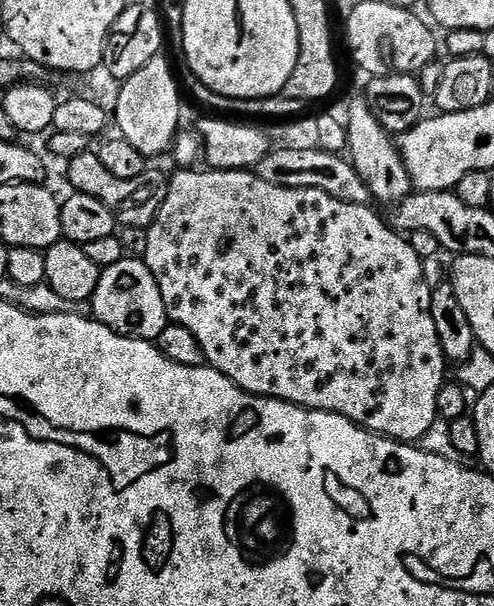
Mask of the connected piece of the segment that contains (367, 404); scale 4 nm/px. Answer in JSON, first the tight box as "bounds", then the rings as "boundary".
{"bounds":[144,168,448,444],"boundary":[[[178,168],[175,174],[169,175],[168,196],[164,196],[164,204],[156,216],[156,220],[145,231],[146,234],[146,254],[144,261],[146,267],[152,272],[156,284],[160,284],[160,296],[164,296],[164,308],[167,319],[173,325],[188,328],[196,340],[200,340],[200,348],[204,348],[204,356],[207,363],[219,370],[224,376],[228,376],[242,390],[250,394],[259,394],[262,398],[279,398],[281,402],[291,402],[293,406],[304,406],[307,410],[327,410],[329,414],[339,414],[350,422],[355,422],[358,426],[363,426],[365,430],[371,430],[373,434],[384,438],[393,438],[396,442],[407,444],[417,443],[432,428],[432,424],[437,420],[436,396],[440,393],[443,382],[447,381],[446,366],[448,359],[442,350],[440,336],[436,336],[436,320],[432,320],[432,296],[431,289],[425,283],[424,272],[422,271],[422,258],[416,256],[416,252],[410,246],[409,241],[399,231],[395,230],[389,221],[386,222],[370,206],[361,206],[355,202],[345,202],[336,200],[336,196],[328,196],[328,192],[323,190],[305,190],[304,188],[280,188],[276,184],[267,184],[265,180],[260,180],[249,170],[212,170],[209,168]]]}

